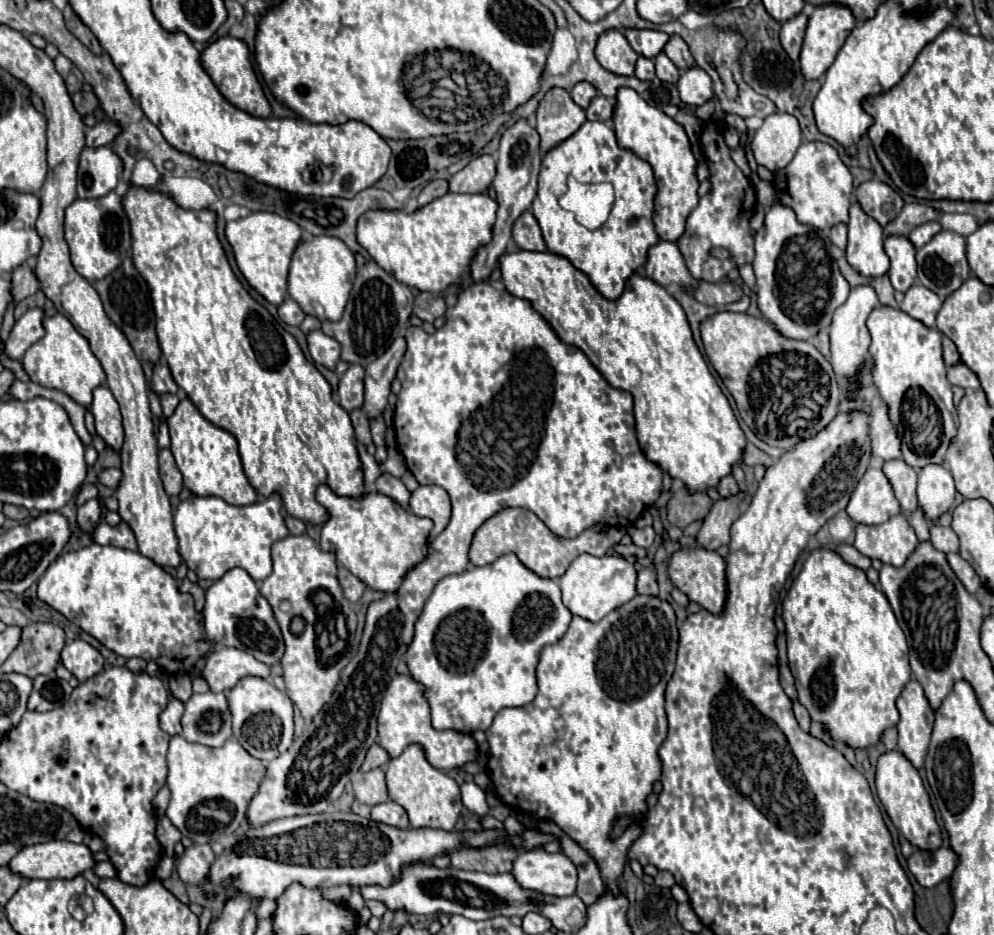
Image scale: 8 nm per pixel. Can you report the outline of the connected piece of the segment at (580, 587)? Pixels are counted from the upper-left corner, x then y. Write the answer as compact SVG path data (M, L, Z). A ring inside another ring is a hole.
M585 553L579 555L569 565L569 569L559 577L559 587L563 593L563 603L573 615L589 621L601 621L609 611L621 607L623 603L633 599L633 595L637 595L635 579L637 579L637 571L633 563L629 563L627 559L619 555L595 557Z

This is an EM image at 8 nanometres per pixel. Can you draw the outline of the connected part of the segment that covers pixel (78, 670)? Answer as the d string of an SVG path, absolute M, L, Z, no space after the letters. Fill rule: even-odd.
M81 639L71 641L63 647L61 661L79 681L87 681L103 669L103 655Z

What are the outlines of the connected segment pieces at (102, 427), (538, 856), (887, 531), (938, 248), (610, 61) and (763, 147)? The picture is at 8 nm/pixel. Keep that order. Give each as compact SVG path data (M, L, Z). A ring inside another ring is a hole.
M101 385L93 391L93 403L91 403L91 413L95 413L95 431L97 435L111 447L113 451L121 451L123 445L123 423L121 423L121 413L119 405L109 391L109 387Z
M543 847L521 851L513 863L515 879L545 895L573 895L577 889L577 867L565 853L547 853Z
M895 515L893 519L881 525L859 523L853 545L871 559L879 559L893 567L901 567L905 559L915 551L917 543L919 539L913 527L909 525L907 517Z
M939 231L927 245L917 249L917 279L941 299L949 297L969 277L965 237Z
M609 29L599 35L595 57L605 69L617 75L635 75L635 61L639 55L629 47L623 31Z
M773 113L765 117L765 123L755 131L751 149L755 161L767 167L771 173L787 167L801 145L799 121L789 113Z

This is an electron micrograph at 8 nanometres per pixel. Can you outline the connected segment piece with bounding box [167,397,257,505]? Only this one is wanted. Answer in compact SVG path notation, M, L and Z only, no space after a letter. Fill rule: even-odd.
M189 397L179 401L173 415L167 419L167 425L171 435L171 453L177 461L179 471L183 473L185 487L191 493L215 495L231 505L249 505L257 501L257 491L253 489L241 467L237 439L229 431L207 421Z

